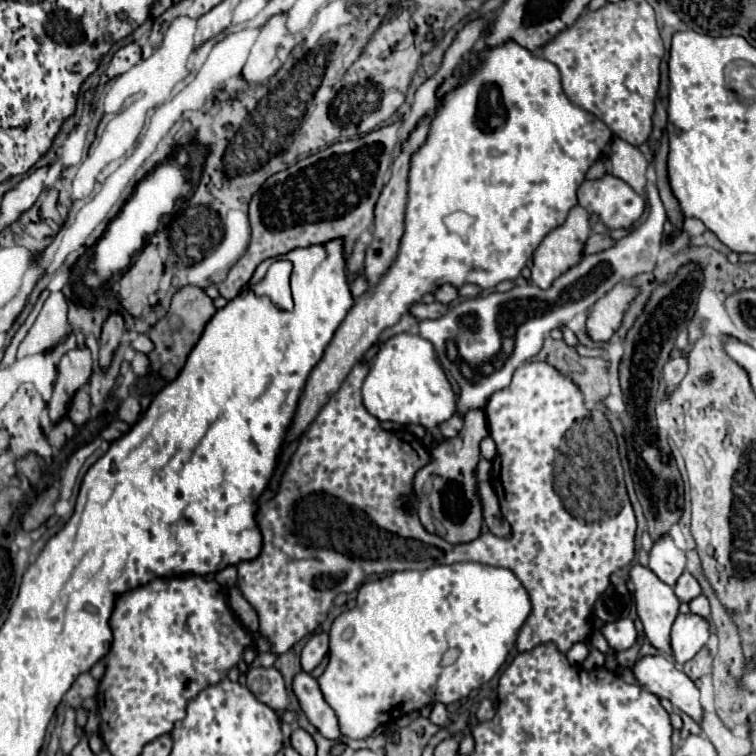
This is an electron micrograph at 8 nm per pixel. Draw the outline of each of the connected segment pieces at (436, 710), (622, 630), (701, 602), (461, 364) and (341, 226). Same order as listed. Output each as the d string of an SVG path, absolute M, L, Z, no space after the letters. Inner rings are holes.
M437 703L437 705L433 707L431 715L429 715L429 721L435 723L435 725L439 725L439 727L447 727L447 725L449 725L449 717L447 717L447 709L445 709L445 705Z
M619 619L617 623L607 623L601 631L615 653L625 651L637 643L637 629L631 619Z
M703 593L697 595L697 597L689 603L689 607L691 607L693 613L697 613L697 615L701 615L701 617L709 617L709 601L707 601L707 597L705 597Z
M655 185L649 187L647 199L649 199L651 213L649 213L649 219L641 227L637 227L635 231L631 231L629 235L619 239L617 245L611 247L609 251L601 251L601 253L595 253L595 255L585 255L585 259L577 267L573 267L565 275L561 275L561 279L557 279L557 283L553 283L553 287L549 291L541 291L537 285L531 285L531 283L523 285L523 287L515 287L515 289L505 291L505 293L495 291L495 293L489 293L485 297L475 297L475 299L459 303L457 307L453 307L449 311L449 315L443 315L441 319L433 319L433 321L425 319L425 321L419 323L421 337L429 339L435 345L439 363L443 365L445 371L449 371L455 377L455 381L461 387L461 397L458 400L461 413L469 411L469 407L485 407L485 403L487 403L487 399L493 391L499 391L501 387L507 387L513 371L523 361L537 355L537 351L543 345L543 337L551 329L561 327L563 323L567 323L577 313L587 311L615 283L629 281L631 277L635 277L639 273L645 273L645 271L651 271L655 267L657 255L659 255L659 249L661 249L661 235L663 235L663 225L665 225L667 215L665 215L665 209L663 209L663 203L659 199L659 193L657 193Z
M399 123L371 131L365 137L335 143L293 167L271 175L249 203L249 221L253 229L251 243L245 255L231 267L227 279L219 285L219 293L231 301L251 281L257 265L263 259L285 255L299 247L325 245L333 239L343 241L345 259L359 235L373 227L373 209L383 189L385 173L391 165L391 155L397 145Z

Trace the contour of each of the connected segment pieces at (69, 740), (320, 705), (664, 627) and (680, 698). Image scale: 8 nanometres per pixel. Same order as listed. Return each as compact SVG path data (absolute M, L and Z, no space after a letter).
M67 711L65 723L61 729L61 749L63 753L71 753L71 749L81 741L81 737L75 735L75 713Z
M299 673L293 681L293 691L299 699L301 709L305 711L307 719L317 727L317 731L331 741L339 741L341 729L339 729L337 715L327 705L317 681L309 673Z
M635 565L631 569L631 581L635 583L635 605L637 605L637 613L639 619L643 623L643 633L647 637L647 641L661 653L671 655L671 625L675 621L675 617L679 615L679 599L673 593L673 589L663 583L657 575L653 575L647 567Z
M665 655L639 659L635 663L635 677L641 687L657 697L669 699L677 709L681 709L701 725L703 709L699 703L699 691L693 681L675 667L671 659L667 659Z

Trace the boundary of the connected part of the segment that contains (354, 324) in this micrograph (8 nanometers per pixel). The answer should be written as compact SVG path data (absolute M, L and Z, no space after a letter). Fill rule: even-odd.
M509 41L505 43L503 47L495 47L495 49L481 49L479 51L481 55L481 65L455 89L451 91L447 97L445 97L445 103L435 111L435 117L433 117L433 123L431 123L431 131L429 131L429 137L425 141L425 145L421 147L421 151L417 151L417 155L413 155L411 159L411 169L409 169L409 201L407 201L407 213L405 213L405 235L401 239L401 247L399 247L399 253L393 261L393 265L387 269L387 273L381 275L379 283L375 287L371 287L365 295L361 295L357 299L357 303L353 305L353 309L349 311L349 315L345 317L345 321L339 325L339 329L335 331L335 337L331 339L331 343L327 345L325 349L325 355L323 359L315 365L315 369L311 371L309 379L307 379L307 385L303 389L303 395L301 395L301 401L299 401L299 407L297 407L297 413L295 413L295 419L293 419L293 425L289 429L289 435L287 435L287 441L295 439L297 435L301 435L309 423L317 417L317 411L329 401L329 395L333 395L341 383L345 381L345 377L349 375L349 371L353 369L353 365L357 361L363 359L363 355L371 349L371 345L377 341L379 333L385 331L387 327L393 327L395 323L399 323L401 315L405 315L415 303L421 303L423 295L425 293L435 293L437 289L435 287L441 287L445 283L451 283L455 287L461 287L465 283L477 283L481 285L483 289L493 289L497 283L505 281L505 279L515 279L519 277L521 269L527 265L527 261L531 259L531 255L535 253L535 249L539 247L539 243L545 239L545 235L557 227L561 227L569 215L569 211L577 205L577 189L579 185L585 181L585 175L589 171L589 167L601 157L601 151L607 149L609 145L609 139L611 139L611 129L601 121L597 119L595 115L591 115L589 111L577 107L575 103L571 103L567 99L567 95L563 93L563 87L561 87L561 75L557 71L557 67L553 67L553 63L545 61L545 59L539 59L537 55L529 53L527 49L519 47L517 43ZM453 211L465 211L469 215L475 217L475 223L469 231L469 241L467 245L455 245L455 235L449 235L449 239L445 237L443 239L443 217L453 213Z

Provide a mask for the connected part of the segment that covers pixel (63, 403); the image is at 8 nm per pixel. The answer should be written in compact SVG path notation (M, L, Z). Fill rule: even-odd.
M73 349L66 353L57 367L57 381L49 403L49 417L59 423L69 409L69 401L75 397L79 387L87 385L93 373L93 357L89 349Z

